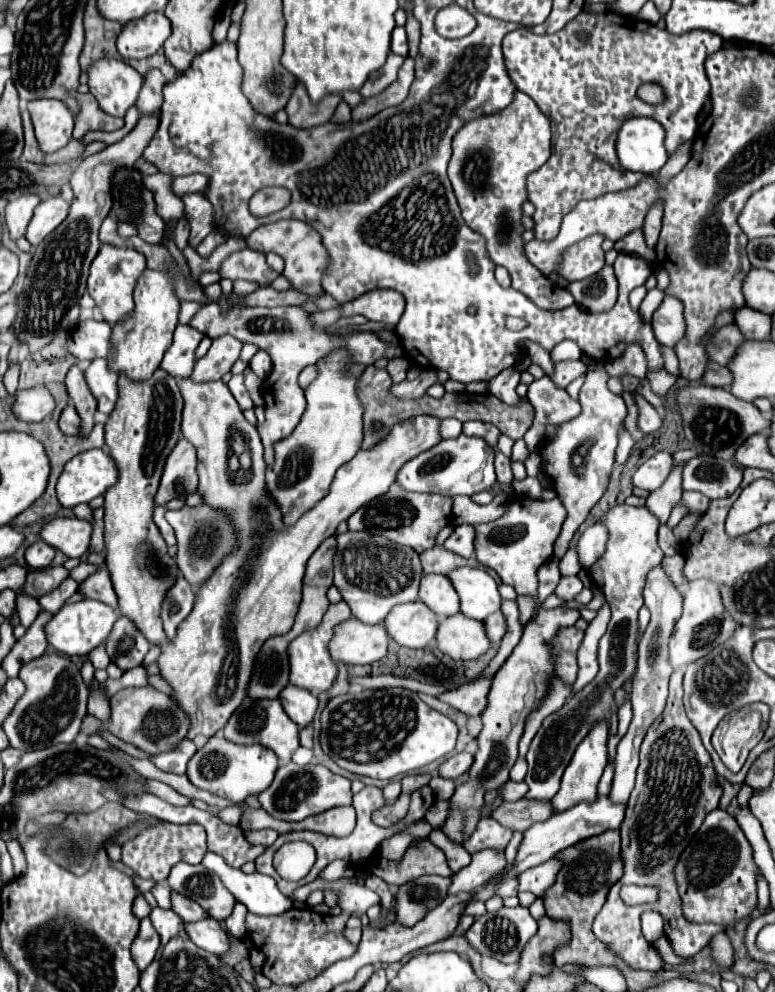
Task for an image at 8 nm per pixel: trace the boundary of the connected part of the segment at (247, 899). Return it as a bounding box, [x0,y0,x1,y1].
[201,852,293,916]

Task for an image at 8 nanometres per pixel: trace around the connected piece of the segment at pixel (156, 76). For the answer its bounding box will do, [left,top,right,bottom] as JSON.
[137,68,165,116]

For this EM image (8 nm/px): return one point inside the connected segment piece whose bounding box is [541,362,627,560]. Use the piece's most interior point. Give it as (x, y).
(593, 435)

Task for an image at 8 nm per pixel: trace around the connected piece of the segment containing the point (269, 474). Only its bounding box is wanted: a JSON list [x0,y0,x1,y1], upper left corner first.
[265,350,363,524]

